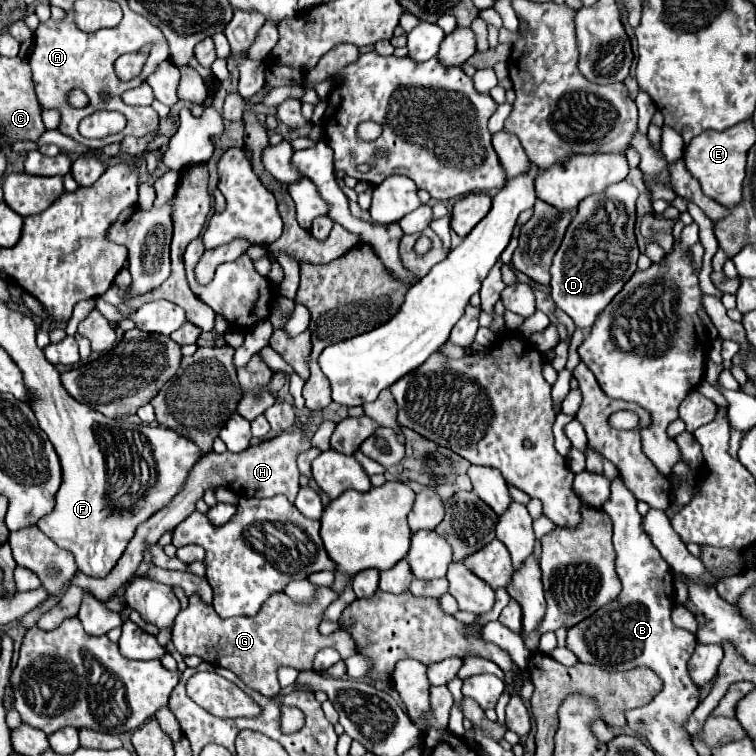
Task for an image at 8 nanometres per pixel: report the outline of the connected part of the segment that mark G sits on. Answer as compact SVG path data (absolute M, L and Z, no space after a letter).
M319 587L315 605L295 605L295 601L291 601L291 597L281 591L273 593L255 617L221 619L215 613L213 605L207 605L199 595L191 595L189 607L183 609L175 619L173 645L181 655L197 655L215 667L229 669L239 675L239 679L247 687L259 691L265 697L273 697L281 691L281 687L277 685L279 667L287 665L299 671L313 669L315 653L323 647L337 649L343 659L355 653L355 643L347 633L335 631L323 637L317 629L323 619L323 611L337 597L339 595L333 593L329 587Z

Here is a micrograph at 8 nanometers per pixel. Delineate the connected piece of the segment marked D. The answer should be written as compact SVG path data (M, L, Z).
M629 181L609 185L603 193L585 197L579 203L579 211L567 227L565 239L551 265L551 297L555 305L565 311L577 327L589 331L597 315L609 305L609 301L623 289L629 277L637 269L639 247L635 241L635 201L639 197L637 187Z

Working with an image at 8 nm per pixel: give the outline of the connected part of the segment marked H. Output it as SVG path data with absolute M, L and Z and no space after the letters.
M287 431L269 441L259 443L255 447L249 447L241 453L225 451L223 455L217 455L217 453L205 455L203 461L197 461L195 469L191 469L191 477L187 477L187 481L183 483L183 489L171 499L171 505L159 509L159 513L151 515L143 525L139 525L139 529L135 531L135 537L131 539L129 547L125 549L123 557L121 557L121 561L115 565L115 569L107 577L95 579L95 577L87 577L83 573L75 573L73 581L69 581L69 585L77 585L77 587L93 593L97 599L107 601L113 595L113 591L123 587L135 575L139 563L143 561L143 553L147 551L147 543L159 541L159 537L165 531L175 529L183 519L187 519L195 511L197 499L201 499L207 489L217 491L217 489L225 487L225 489L235 491L241 497L245 497L245 495L247 497L273 497L273 495L281 493L281 495L289 497L289 501L293 503L297 497L297 491L300 489L301 476L295 459L299 453L303 453L311 447L311 437L313 437L313 433L309 433L309 431Z

